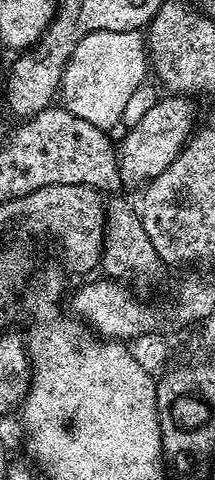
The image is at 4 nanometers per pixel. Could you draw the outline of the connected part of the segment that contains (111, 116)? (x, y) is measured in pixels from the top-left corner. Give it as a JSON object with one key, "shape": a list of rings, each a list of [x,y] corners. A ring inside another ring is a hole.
{"shape":[[[98,30],[95,34],[86,34],[63,69],[61,105],[73,112],[73,116],[81,116],[81,120],[89,120],[89,124],[110,131],[111,126],[122,123],[125,104],[129,104],[133,92],[148,81],[147,74],[149,78],[149,51],[140,31]]]}

